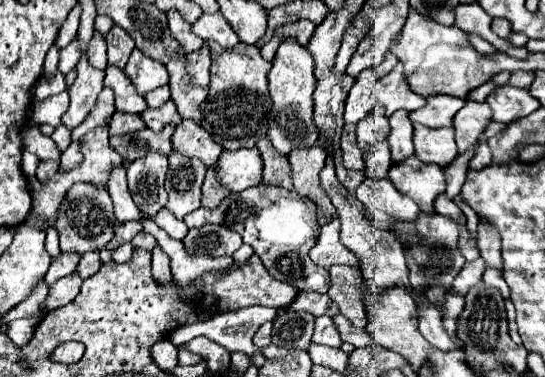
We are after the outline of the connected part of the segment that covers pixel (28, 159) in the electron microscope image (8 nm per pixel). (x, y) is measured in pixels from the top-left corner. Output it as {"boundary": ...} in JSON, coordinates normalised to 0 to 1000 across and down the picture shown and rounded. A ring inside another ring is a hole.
{"boundary":[[[42,403],[42,456],[46,456],[46,467],[53,477],[64,472],[68,440],[72,440],[72,419],[64,408],[57,408],[57,403]]]}

